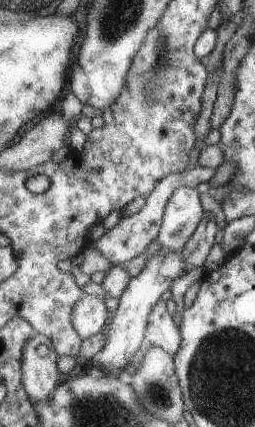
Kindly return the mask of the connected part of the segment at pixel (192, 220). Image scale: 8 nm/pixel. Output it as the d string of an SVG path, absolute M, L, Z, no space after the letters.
M195 187L178 188L165 209L163 224L157 237L160 249L164 252L183 252L206 214L202 208L200 192Z

